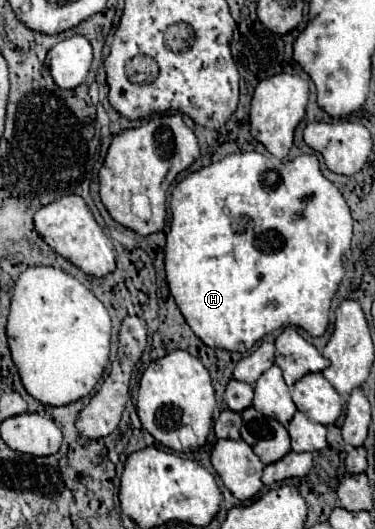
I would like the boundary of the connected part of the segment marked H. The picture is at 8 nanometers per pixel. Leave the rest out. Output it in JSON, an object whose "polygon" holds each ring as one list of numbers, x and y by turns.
{"polygon":[[259,152,231,154,207,168,201,168,199,172,191,172,177,184,177,188,171,194,171,228,165,244,165,270,167,270,169,290,191,330,211,348,223,348,243,354,251,350,253,344,261,340,265,334,271,334,273,330,285,326,297,326,309,332,311,336,323,336,329,326,331,300,345,274,341,258,345,250,349,250,351,246,351,236,353,236,353,218,349,206,343,194,335,188,335,184,321,174,319,160,315,154,301,154,289,162,281,162,277,158,265,158]]}

